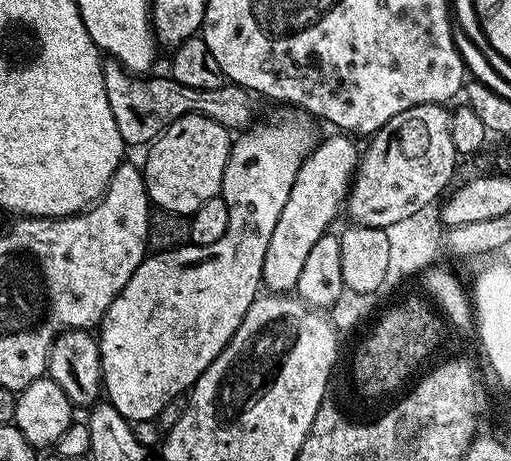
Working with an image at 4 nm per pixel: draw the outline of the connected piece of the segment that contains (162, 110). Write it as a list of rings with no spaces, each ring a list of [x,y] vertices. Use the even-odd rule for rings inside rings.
[[[112,58],[106,59],[103,67],[107,102],[111,102],[115,126],[119,126],[119,134],[127,146],[152,145],[162,132],[184,116],[206,116],[230,130],[245,130],[254,123],[254,97],[246,89],[238,88],[235,84],[226,83],[215,90],[191,90],[191,86],[183,86],[169,74],[142,78],[129,72]]]

